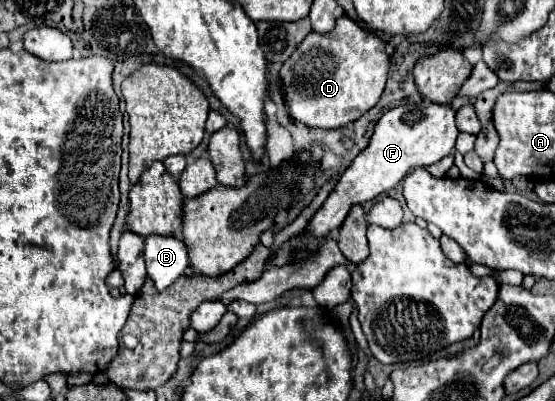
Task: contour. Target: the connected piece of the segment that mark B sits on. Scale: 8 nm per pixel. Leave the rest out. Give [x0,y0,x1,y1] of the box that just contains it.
[146,235,190,289]

